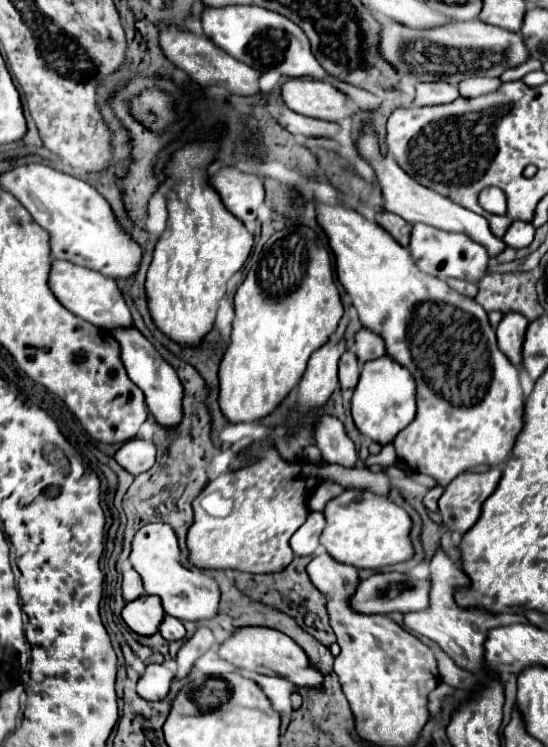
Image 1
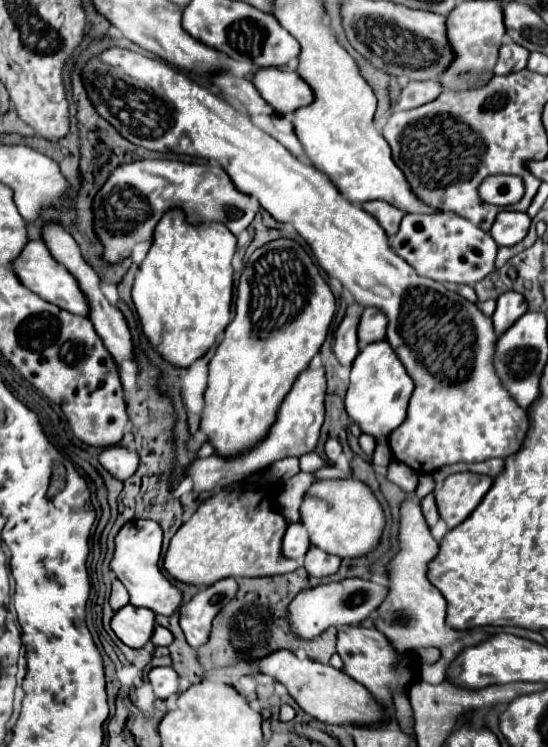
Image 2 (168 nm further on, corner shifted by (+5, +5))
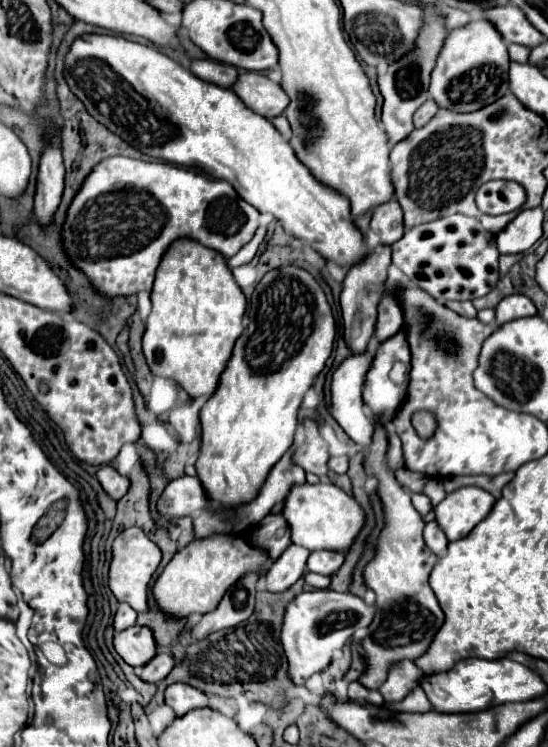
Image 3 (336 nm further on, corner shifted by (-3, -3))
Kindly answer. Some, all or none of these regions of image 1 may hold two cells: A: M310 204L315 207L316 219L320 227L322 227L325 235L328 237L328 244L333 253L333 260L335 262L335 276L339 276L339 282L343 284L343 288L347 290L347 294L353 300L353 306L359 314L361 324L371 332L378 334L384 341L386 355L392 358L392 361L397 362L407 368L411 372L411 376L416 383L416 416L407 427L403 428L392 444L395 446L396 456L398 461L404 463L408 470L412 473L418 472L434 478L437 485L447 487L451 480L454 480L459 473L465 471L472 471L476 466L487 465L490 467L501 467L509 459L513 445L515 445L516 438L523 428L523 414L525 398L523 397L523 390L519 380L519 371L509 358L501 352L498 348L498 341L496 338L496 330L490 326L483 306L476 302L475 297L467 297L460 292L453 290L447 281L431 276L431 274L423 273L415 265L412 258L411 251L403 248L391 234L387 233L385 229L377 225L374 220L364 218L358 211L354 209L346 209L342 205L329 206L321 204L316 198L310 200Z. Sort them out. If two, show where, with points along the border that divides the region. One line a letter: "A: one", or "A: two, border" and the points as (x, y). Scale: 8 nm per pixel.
A: one

